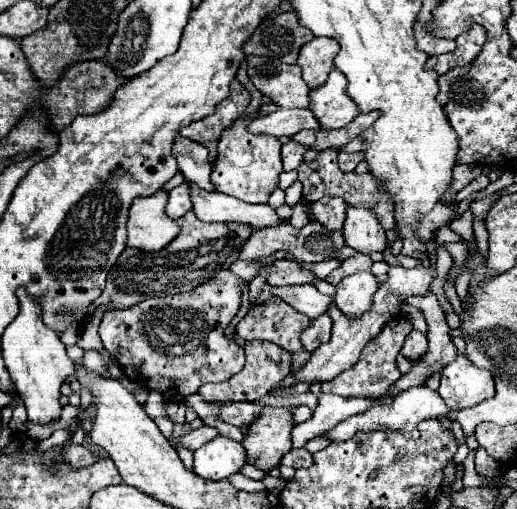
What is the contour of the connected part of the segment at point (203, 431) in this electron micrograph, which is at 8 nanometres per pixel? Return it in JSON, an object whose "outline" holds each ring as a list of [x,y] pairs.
{"outline":[[[203,425],[201,429],[195,429],[195,431],[191,431],[191,433],[183,435],[183,437],[179,437],[177,441],[179,441],[179,445],[185,445],[185,447],[189,447],[191,451],[195,451],[195,449],[199,449],[201,445],[209,443],[211,439],[215,439],[217,435],[219,435],[219,431],[217,431],[215,427]]]}

